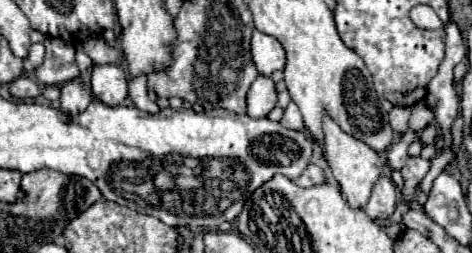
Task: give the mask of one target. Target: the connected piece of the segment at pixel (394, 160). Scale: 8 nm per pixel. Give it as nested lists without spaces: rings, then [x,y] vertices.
[[[408,130],[398,142],[394,142],[390,148],[388,148],[388,164],[394,168],[394,170],[402,170],[402,164],[406,164],[406,150],[410,146],[410,142],[416,140],[416,132]]]

